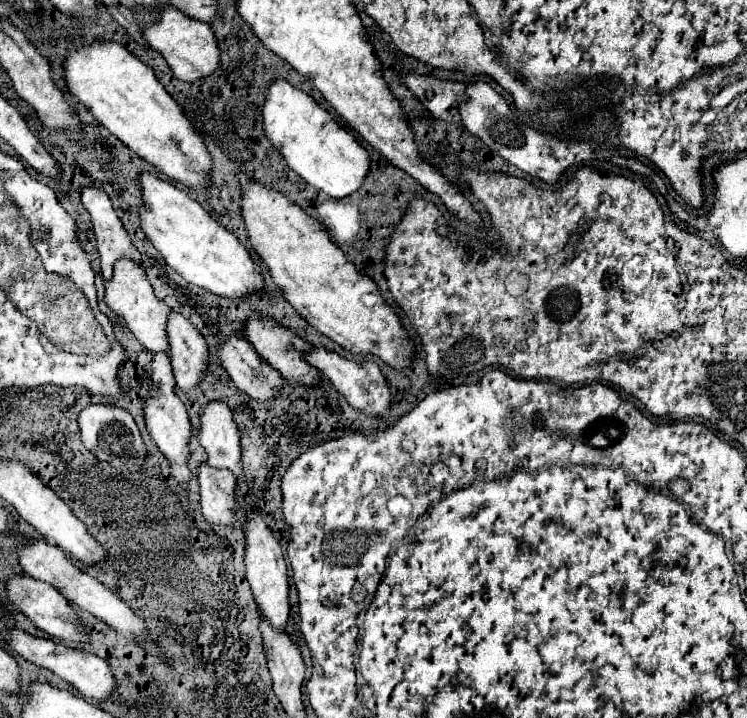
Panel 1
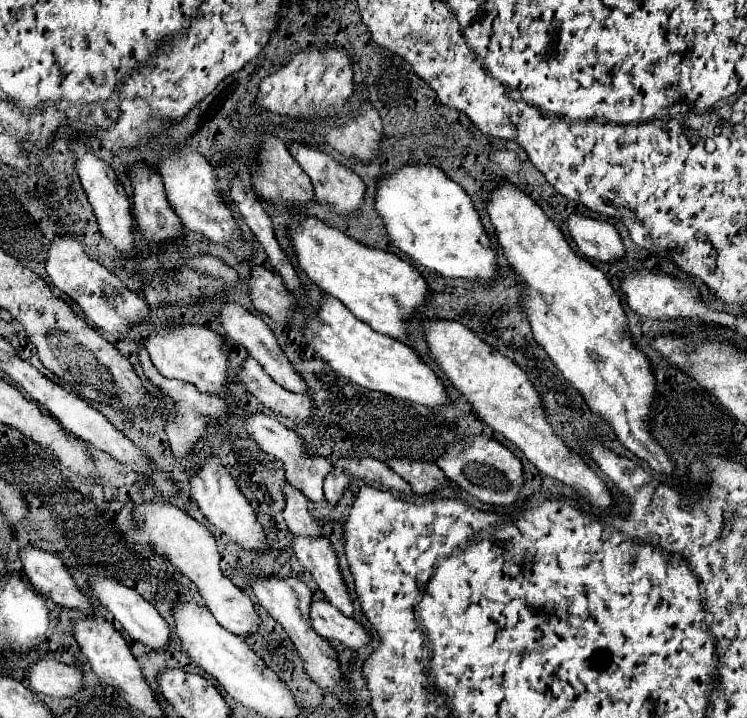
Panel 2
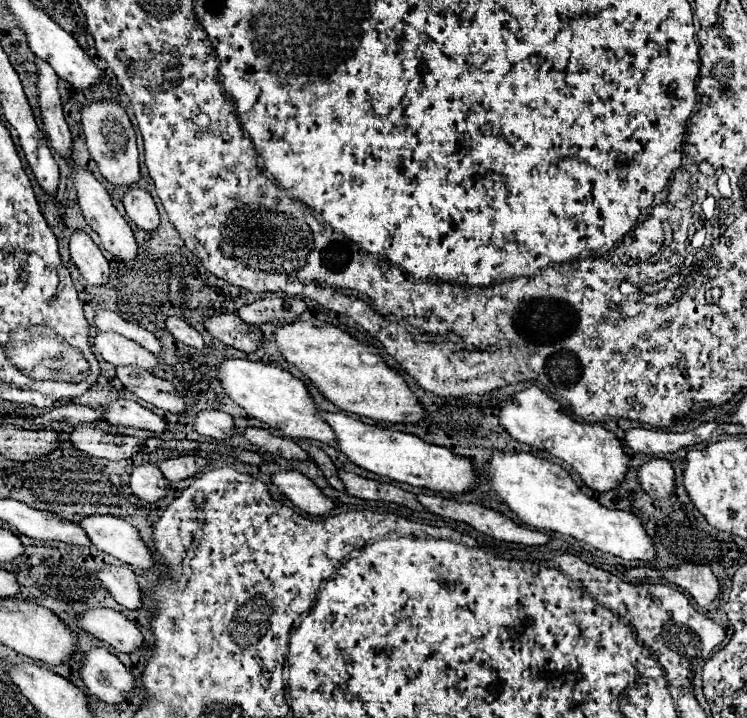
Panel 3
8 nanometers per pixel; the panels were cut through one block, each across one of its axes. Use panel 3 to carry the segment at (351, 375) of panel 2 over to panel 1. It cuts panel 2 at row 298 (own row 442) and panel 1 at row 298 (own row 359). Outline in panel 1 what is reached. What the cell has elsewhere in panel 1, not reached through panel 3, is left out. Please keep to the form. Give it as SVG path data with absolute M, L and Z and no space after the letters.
M140 172L138 180L144 200L144 206L138 210L140 228L170 268L174 268L190 284L234 300L262 290L264 284L260 270L254 266L248 250L232 232L210 220L210 214L194 198L174 184L160 180L154 172Z

